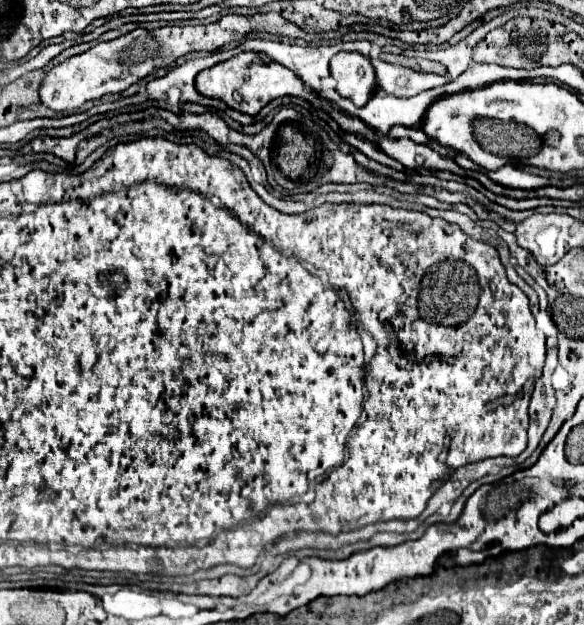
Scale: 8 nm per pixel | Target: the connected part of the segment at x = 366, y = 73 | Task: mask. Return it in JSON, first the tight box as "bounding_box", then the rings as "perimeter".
{"bounding_box":[330,53,376,107],"perimeter":[[[338,53],[330,61],[330,73],[342,97],[352,99],[358,107],[370,101],[376,89],[376,75],[368,57],[360,53]]]}

